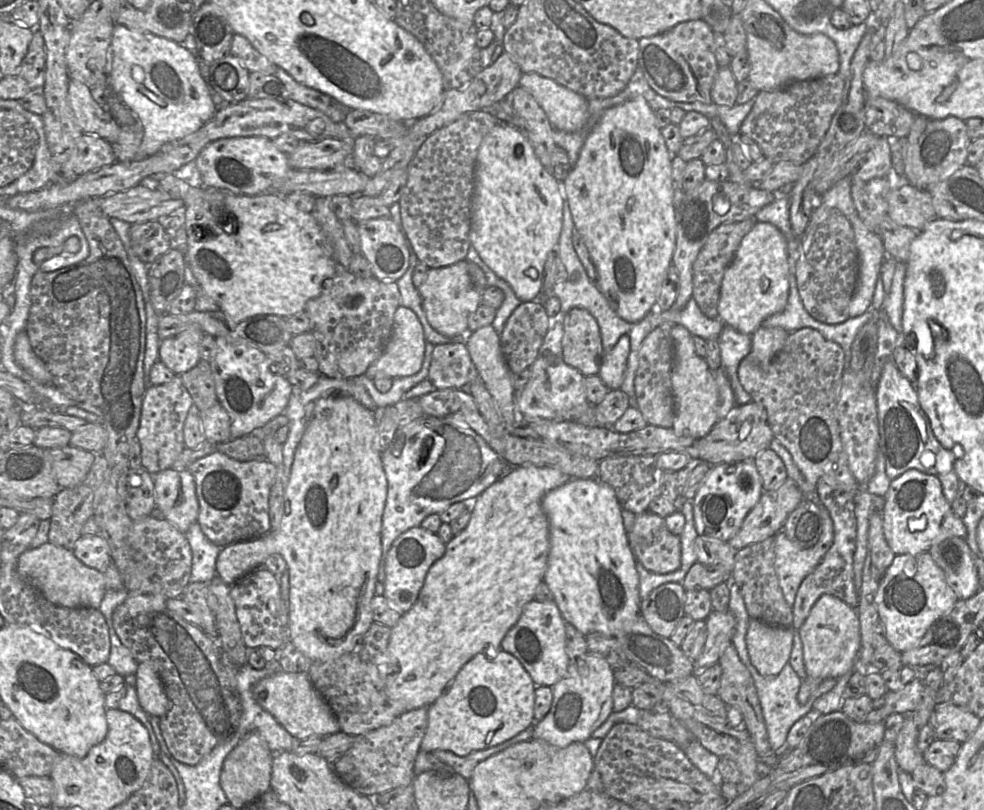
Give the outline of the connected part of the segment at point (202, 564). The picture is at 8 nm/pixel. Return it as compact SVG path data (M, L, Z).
M193 523L185 537L192 552L191 582L209 583L217 577L216 560L220 547L211 542L202 532L200 525Z

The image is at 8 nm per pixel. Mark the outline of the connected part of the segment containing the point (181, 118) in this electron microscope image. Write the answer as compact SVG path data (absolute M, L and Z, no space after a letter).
M115 24L110 49L112 66L108 86L132 110L144 129L140 155L134 160L153 155L164 144L197 131L218 109L196 59L181 44Z

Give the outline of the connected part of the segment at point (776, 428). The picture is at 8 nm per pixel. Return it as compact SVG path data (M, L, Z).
M801 328L790 332L785 345L768 365L760 365L750 352L740 364L738 377L752 401L765 408L774 438L791 453L805 480L814 487L819 480L824 480L835 488L856 495L860 486L849 469L836 414L844 369L845 354L839 344L826 339L814 328Z

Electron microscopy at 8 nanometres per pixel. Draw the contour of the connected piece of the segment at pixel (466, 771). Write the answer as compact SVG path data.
M533 725L513 738L490 748L478 750L467 756L458 756L450 751L434 751L433 755L449 769L461 775L466 780L472 778L475 767L489 757L522 741L533 739Z

